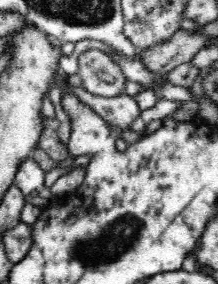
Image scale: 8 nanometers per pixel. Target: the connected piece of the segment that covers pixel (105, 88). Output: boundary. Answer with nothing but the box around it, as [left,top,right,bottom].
[78,48,126,98]

